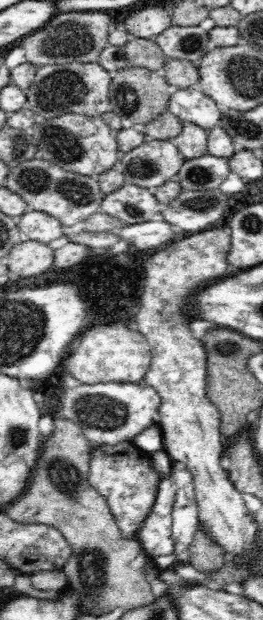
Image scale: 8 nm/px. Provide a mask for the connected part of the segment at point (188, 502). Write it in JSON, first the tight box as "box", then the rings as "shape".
{"box":[170,464,198,559],"shape":[[[175,464],[170,477],[175,485],[174,503],[172,503],[172,535],[176,540],[176,559],[187,554],[189,545],[198,530],[198,506],[195,498],[193,475],[181,464]]]}

